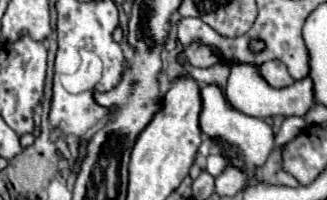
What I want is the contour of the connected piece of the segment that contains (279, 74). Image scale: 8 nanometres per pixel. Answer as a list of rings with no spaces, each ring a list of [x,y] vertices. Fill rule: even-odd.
[[[278,60],[262,64],[260,66],[260,74],[274,88],[284,88],[284,86],[290,86],[294,82],[294,78],[290,76],[288,68],[282,62],[278,62]]]

